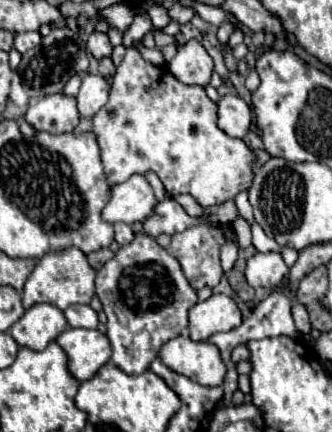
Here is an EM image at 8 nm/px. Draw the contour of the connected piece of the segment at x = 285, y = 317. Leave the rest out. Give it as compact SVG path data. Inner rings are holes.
M284 278L284 280L280 282L280 286L276 286L276 288L272 290L272 294L270 294L266 300L262 300L262 302L252 310L252 314L250 314L248 318L244 318L244 322L242 322L238 328L234 328L234 330L230 330L230 332L214 334L214 336L210 336L208 340L218 346L224 364L230 362L228 356L230 356L230 352L234 350L234 346L246 344L248 340L260 340L260 338L266 338L266 336L282 336L282 334L284 334L284 336L302 336L302 340L306 340L306 342L312 344L312 338L310 338L308 334L300 334L300 332L296 330L290 308L292 308L292 282Z

